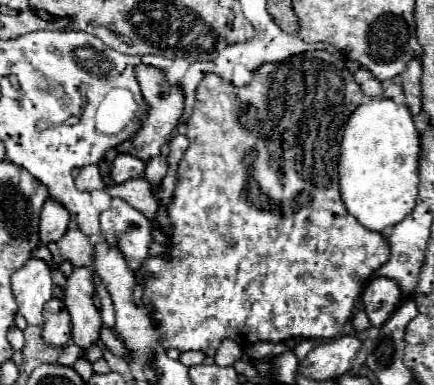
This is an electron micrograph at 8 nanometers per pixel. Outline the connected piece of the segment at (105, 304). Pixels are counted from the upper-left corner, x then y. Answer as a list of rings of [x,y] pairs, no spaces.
[[[95,275],[95,285],[97,285],[97,295],[101,299],[101,317],[103,317],[103,325],[105,327],[113,327],[115,325],[115,311],[113,311],[113,303],[111,297],[107,295],[107,289],[103,287],[101,279]]]

